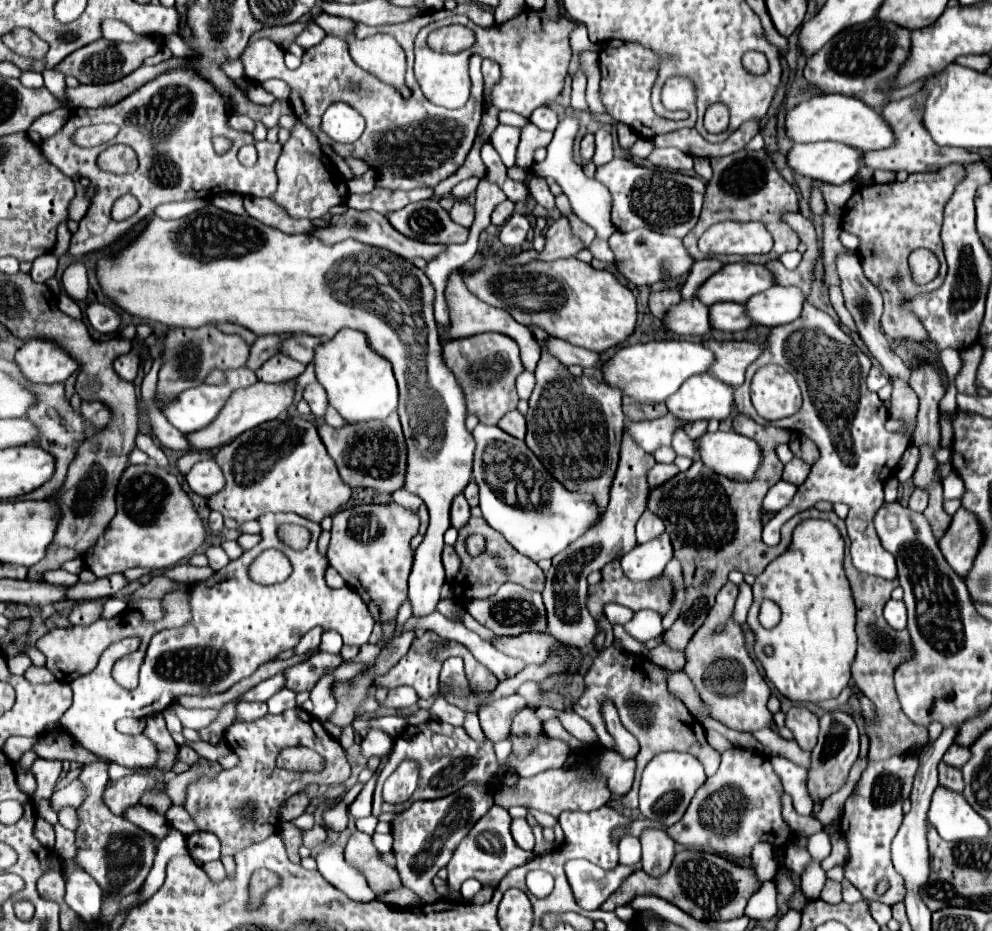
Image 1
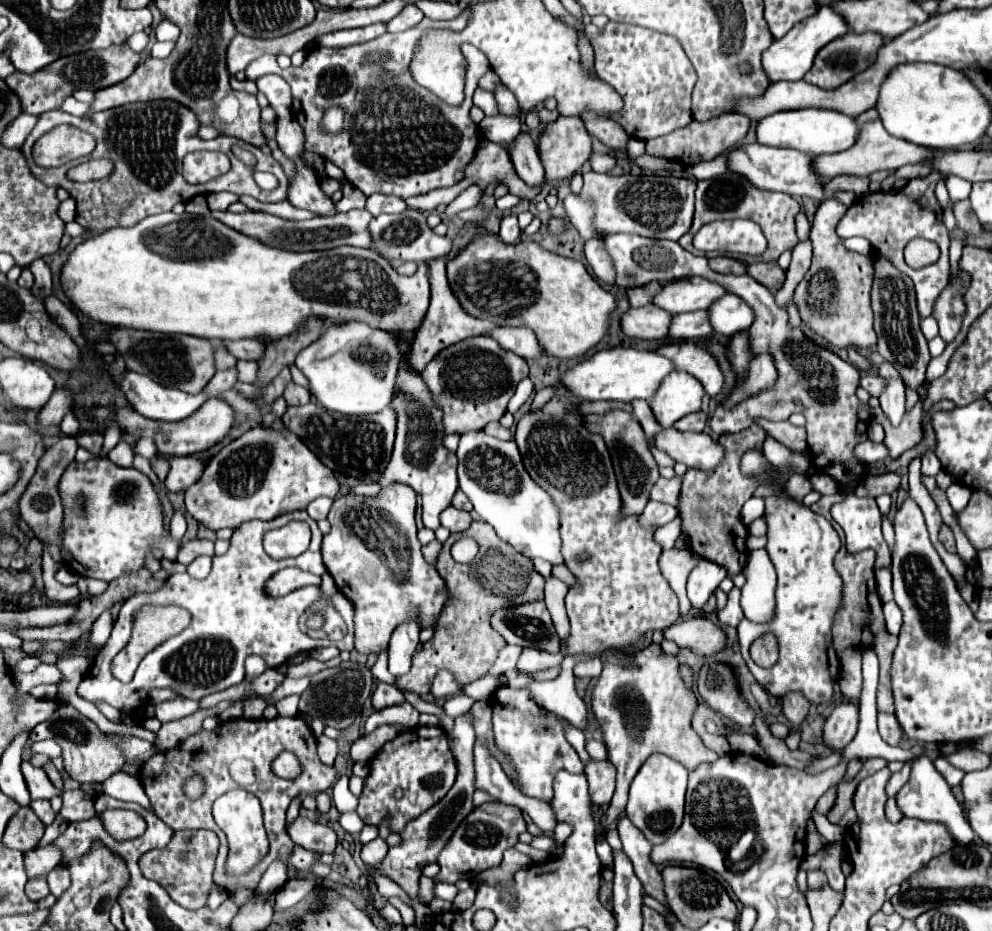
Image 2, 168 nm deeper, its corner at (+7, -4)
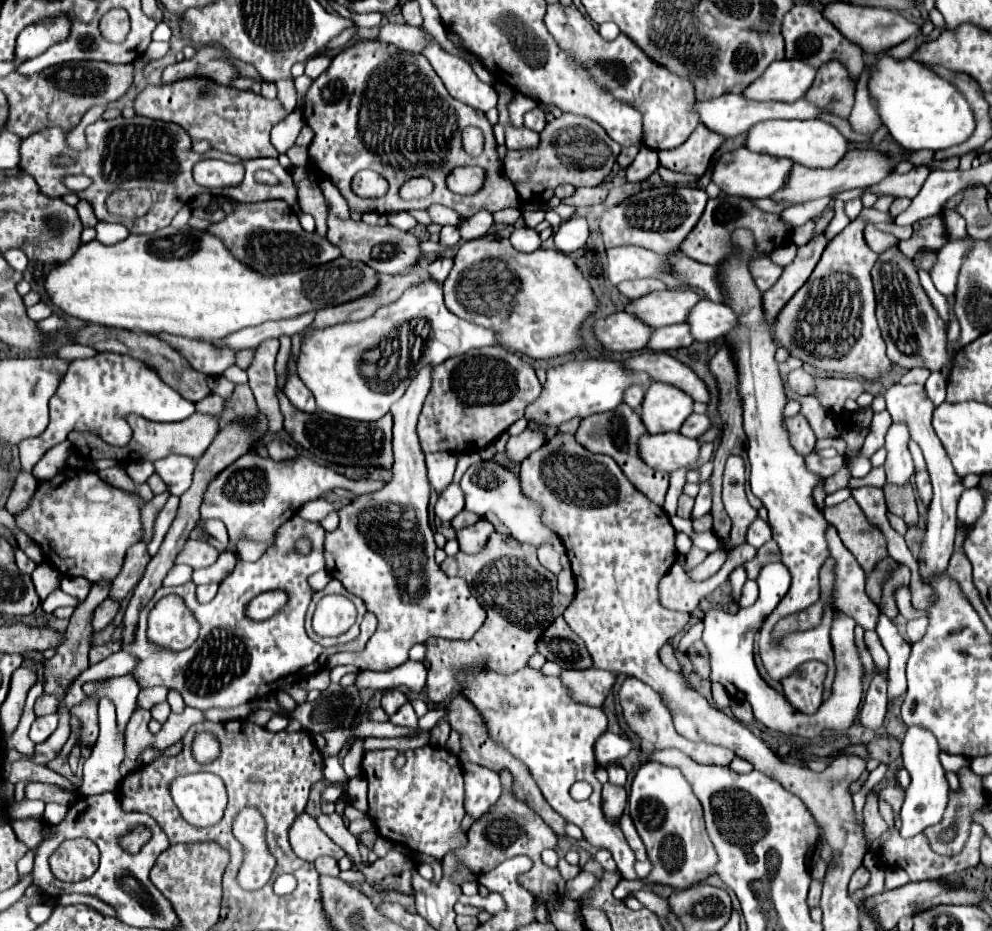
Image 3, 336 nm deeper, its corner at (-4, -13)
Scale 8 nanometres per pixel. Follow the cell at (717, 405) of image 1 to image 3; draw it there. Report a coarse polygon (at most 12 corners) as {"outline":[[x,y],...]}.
{"outline":[[654,383],[640,417],[648,433],[680,431],[694,413],[682,389]]}

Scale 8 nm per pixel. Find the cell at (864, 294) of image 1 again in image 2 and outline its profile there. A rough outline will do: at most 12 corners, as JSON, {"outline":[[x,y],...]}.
{"outline":[[887,380],[879,396],[881,410],[893,426],[905,414],[905,384]]}

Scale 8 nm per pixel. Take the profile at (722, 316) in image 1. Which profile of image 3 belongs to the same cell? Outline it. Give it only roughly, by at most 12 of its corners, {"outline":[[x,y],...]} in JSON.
{"outline":[[686,323],[654,331],[648,349],[670,351],[690,347],[692,337]]}

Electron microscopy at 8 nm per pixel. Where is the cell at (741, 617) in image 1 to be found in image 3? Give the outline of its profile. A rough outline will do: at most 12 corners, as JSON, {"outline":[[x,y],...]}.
{"outline":[[746,581],[740,609],[754,605],[758,599],[756,581]]}

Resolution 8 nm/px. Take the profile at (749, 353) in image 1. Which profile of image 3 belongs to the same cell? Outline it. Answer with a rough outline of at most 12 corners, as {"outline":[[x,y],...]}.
{"outline":[[646,351],[624,361],[694,401],[710,401],[706,383],[668,353]]}

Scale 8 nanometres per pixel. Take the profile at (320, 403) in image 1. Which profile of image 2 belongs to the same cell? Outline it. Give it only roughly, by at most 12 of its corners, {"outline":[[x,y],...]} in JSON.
{"outline":[[293,382],[285,386],[283,398],[289,406],[309,402],[309,390]]}

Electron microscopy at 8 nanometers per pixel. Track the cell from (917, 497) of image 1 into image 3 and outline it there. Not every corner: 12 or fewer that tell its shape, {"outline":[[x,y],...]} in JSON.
{"outline":[[930,374],[925,390],[935,407],[945,401],[946,380]]}

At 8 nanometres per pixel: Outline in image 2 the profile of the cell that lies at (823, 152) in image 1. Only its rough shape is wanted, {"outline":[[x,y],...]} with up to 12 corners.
{"outline":[[745,144],[727,168],[755,188],[826,200],[809,154]]}

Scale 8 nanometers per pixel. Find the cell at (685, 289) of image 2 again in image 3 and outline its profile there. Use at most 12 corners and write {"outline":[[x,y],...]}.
{"outline":[[666,289],[626,311],[658,329],[684,323],[702,301],[694,289]]}

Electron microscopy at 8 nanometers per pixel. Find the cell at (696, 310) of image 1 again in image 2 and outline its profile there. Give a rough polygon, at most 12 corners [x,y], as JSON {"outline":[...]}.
{"outline":[[653,304],[621,316],[627,338],[659,340],[673,316]]}

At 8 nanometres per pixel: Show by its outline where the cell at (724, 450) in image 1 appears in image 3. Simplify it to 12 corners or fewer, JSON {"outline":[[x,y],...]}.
{"outline":[[646,433],[640,457],[672,473],[698,461],[700,443],[682,433]]}

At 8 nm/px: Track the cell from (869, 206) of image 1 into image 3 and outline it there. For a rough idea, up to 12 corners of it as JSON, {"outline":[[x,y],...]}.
{"outline":[[918,251],[914,267],[930,273],[936,263],[936,251]]}

